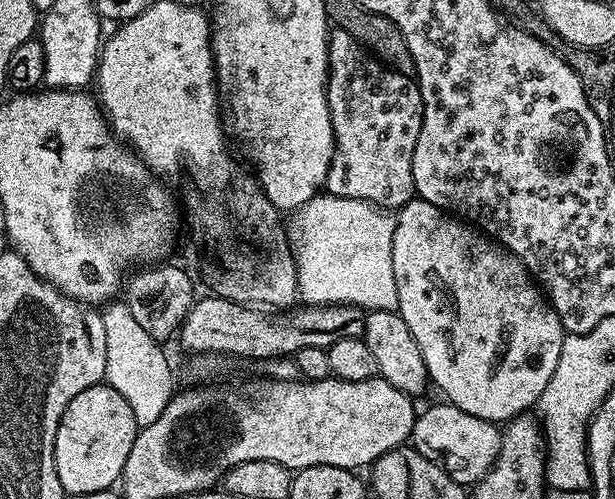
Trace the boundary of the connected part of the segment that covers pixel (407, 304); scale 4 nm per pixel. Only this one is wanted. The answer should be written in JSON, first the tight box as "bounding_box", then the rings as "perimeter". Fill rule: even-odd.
{"bounding_box":[391,197,567,425],"perimeter":[[[414,197],[396,212],[395,218],[397,224],[391,245],[391,265],[395,269],[395,289],[399,293],[396,312],[403,317],[407,329],[411,329],[411,337],[415,337],[415,345],[419,345],[419,353],[423,353],[430,384],[434,388],[437,386],[445,394],[442,396],[448,402],[475,417],[486,419],[489,423],[501,425],[515,418],[516,415],[526,414],[536,404],[543,389],[547,389],[547,381],[551,381],[551,373],[555,373],[555,365],[559,365],[559,349],[563,349],[563,341],[567,334],[565,326],[559,321],[555,309],[545,298],[533,276],[500,243],[474,229],[470,224],[441,211],[425,199]]]}

